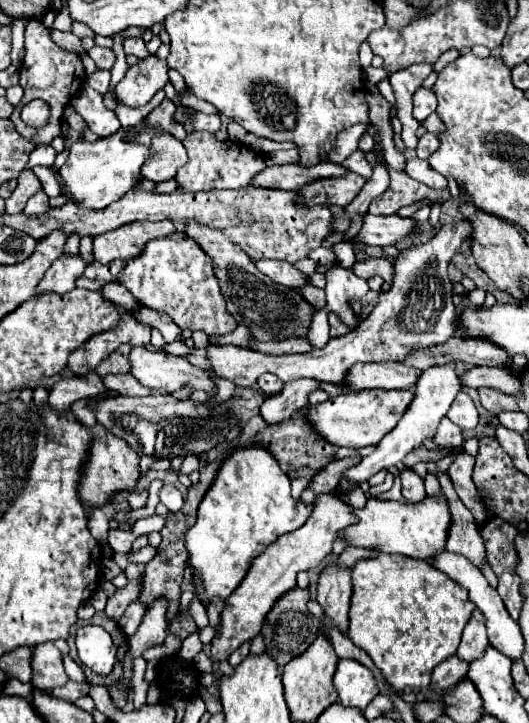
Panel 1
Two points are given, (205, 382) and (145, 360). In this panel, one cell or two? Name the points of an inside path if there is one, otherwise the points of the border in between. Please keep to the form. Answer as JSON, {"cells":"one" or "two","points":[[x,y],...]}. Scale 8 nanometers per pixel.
{"cells":"one","points":[[186,377]]}

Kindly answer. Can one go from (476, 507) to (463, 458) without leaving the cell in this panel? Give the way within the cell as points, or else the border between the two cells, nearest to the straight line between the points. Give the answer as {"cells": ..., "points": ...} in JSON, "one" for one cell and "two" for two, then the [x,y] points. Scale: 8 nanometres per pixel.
{"cells":"one","points":[[474,504]]}

